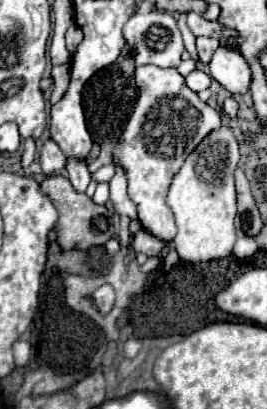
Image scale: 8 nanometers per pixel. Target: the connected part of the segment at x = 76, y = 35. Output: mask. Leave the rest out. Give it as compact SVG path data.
M70 26L66 30L66 46L72 54L74 54L74 46L78 46L80 40L82 40L82 30L78 30L78 26Z

